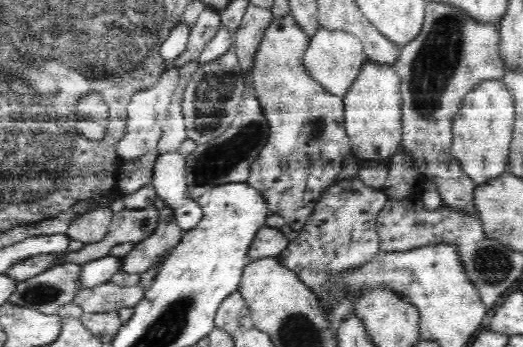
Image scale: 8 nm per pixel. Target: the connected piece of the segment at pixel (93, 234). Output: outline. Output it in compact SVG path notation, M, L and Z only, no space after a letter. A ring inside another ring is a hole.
M99 207L79 215L69 223L66 234L84 244L101 241L108 232L110 221L115 215L110 207Z

